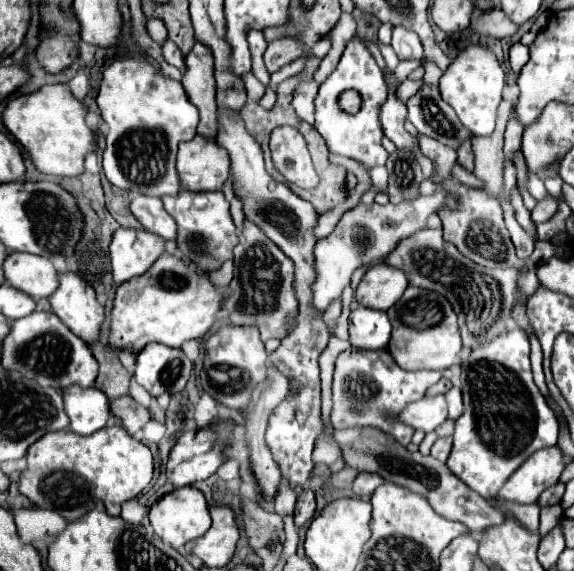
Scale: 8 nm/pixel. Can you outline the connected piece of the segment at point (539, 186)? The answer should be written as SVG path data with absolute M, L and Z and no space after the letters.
M528 174L528 190L536 200L546 200L546 196L548 196L544 182L536 176L530 176L530 174Z

